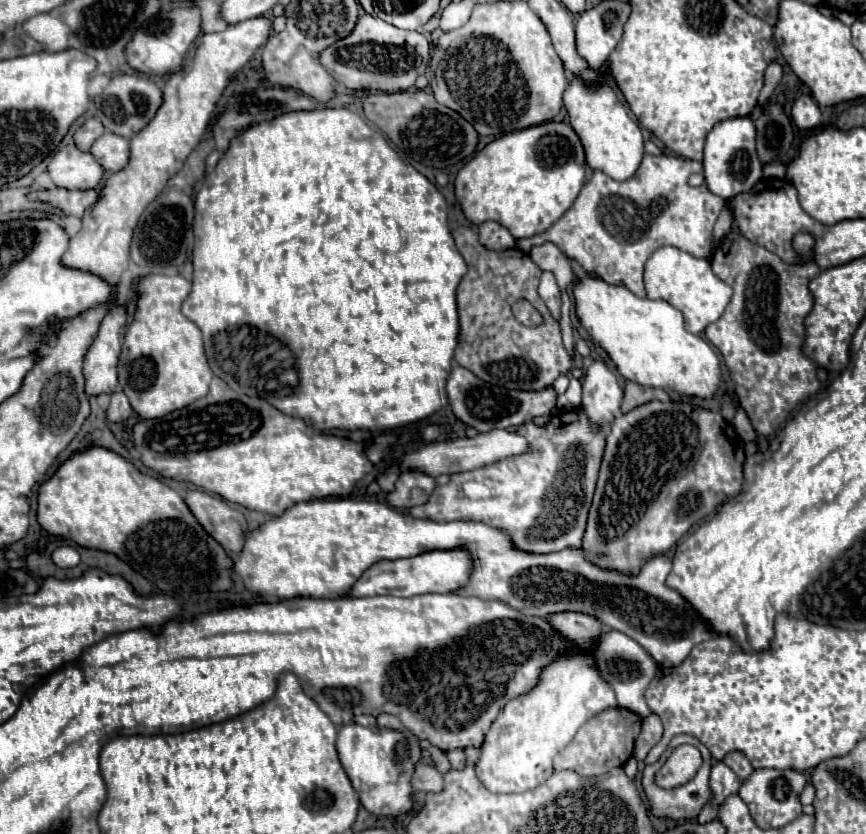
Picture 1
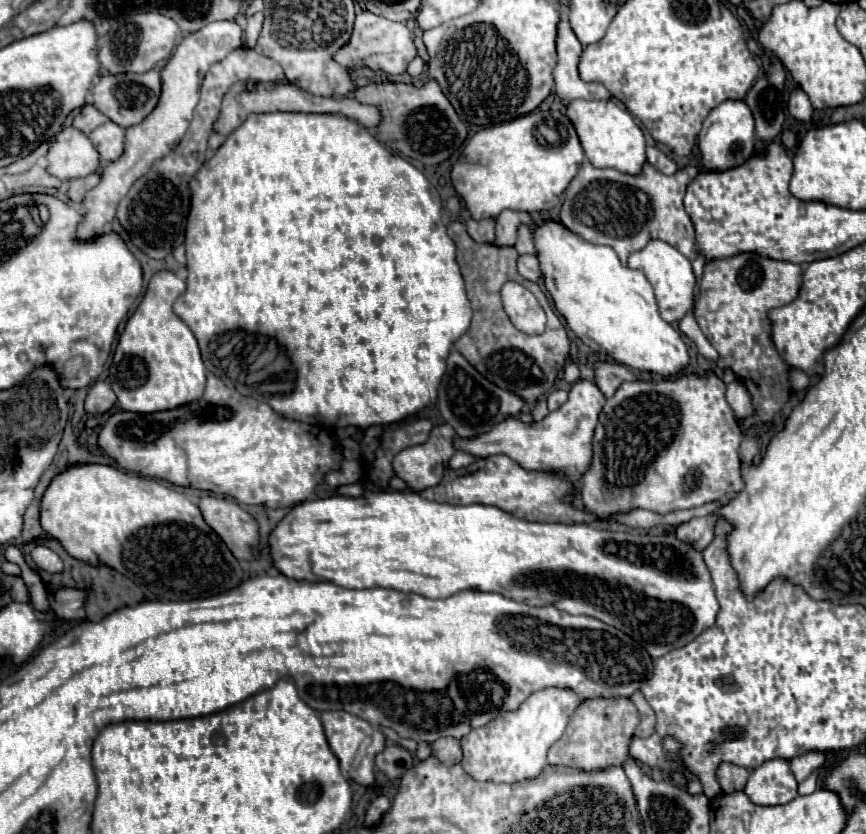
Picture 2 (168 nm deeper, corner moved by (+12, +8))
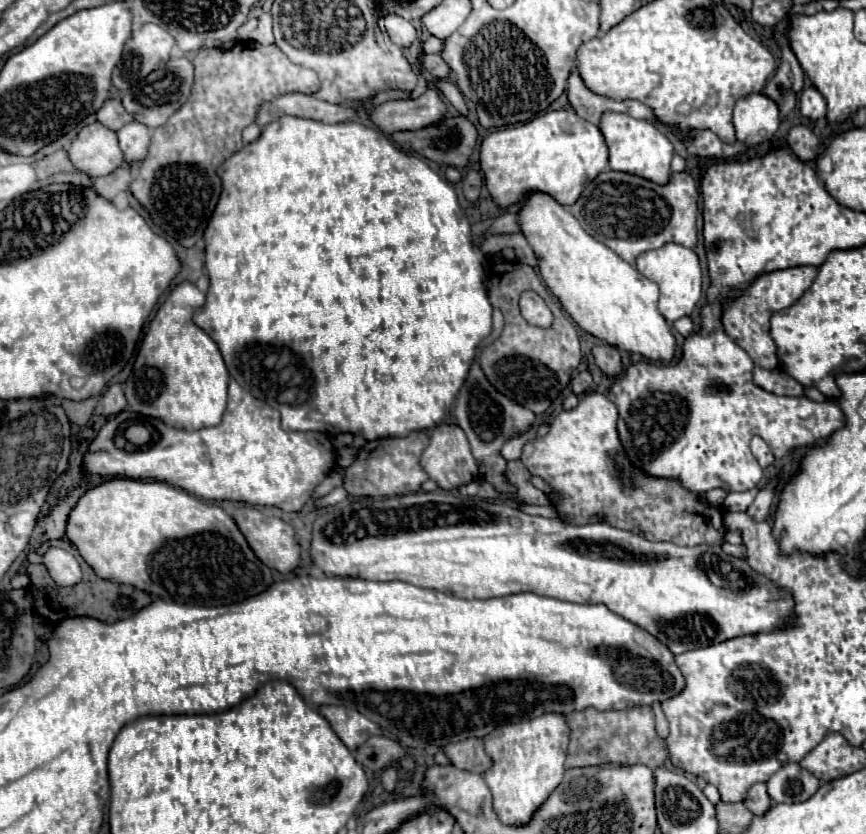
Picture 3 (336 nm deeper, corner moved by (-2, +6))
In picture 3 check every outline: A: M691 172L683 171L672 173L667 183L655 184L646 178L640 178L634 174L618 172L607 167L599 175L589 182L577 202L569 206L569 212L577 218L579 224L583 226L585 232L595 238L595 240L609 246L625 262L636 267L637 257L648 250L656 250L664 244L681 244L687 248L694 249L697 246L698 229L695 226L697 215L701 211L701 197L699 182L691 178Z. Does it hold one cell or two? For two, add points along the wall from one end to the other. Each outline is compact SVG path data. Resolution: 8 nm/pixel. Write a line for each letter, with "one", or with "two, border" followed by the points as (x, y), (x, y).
A: one

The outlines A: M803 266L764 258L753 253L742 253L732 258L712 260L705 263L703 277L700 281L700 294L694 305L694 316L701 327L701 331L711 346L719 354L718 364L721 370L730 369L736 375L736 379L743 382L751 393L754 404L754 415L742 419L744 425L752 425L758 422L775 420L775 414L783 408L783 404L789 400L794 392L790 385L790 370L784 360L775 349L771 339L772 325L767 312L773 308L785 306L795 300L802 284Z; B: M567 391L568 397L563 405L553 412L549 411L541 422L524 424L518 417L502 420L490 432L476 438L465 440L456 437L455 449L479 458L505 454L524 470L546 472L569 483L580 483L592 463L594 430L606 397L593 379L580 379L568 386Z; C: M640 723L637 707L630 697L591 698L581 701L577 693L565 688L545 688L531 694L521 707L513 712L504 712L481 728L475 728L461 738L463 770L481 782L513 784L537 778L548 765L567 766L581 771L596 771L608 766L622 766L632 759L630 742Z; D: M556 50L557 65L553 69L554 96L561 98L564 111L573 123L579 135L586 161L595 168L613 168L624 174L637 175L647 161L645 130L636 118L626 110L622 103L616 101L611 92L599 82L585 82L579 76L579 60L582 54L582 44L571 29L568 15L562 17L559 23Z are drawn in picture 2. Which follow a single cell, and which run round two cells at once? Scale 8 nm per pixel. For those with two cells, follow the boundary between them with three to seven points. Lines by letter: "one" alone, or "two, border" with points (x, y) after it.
A: one
B: one
C: two, border (582, 701), (569, 716), (564, 732), (548, 748), (548, 764)
D: two, border (613, 99), (590, 100), (578, 98), (573, 99), (564, 108)

